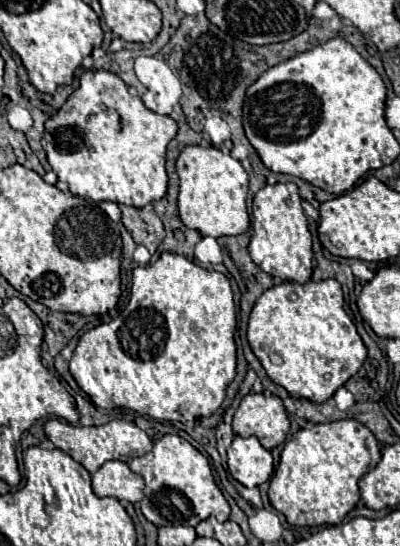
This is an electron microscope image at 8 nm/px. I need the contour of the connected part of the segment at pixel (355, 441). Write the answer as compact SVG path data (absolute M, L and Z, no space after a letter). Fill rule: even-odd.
M356 419L318 423L294 433L284 449L274 477L270 479L268 499L276 511L294 527L338 525L358 503L358 479L376 467L380 447L368 427Z

